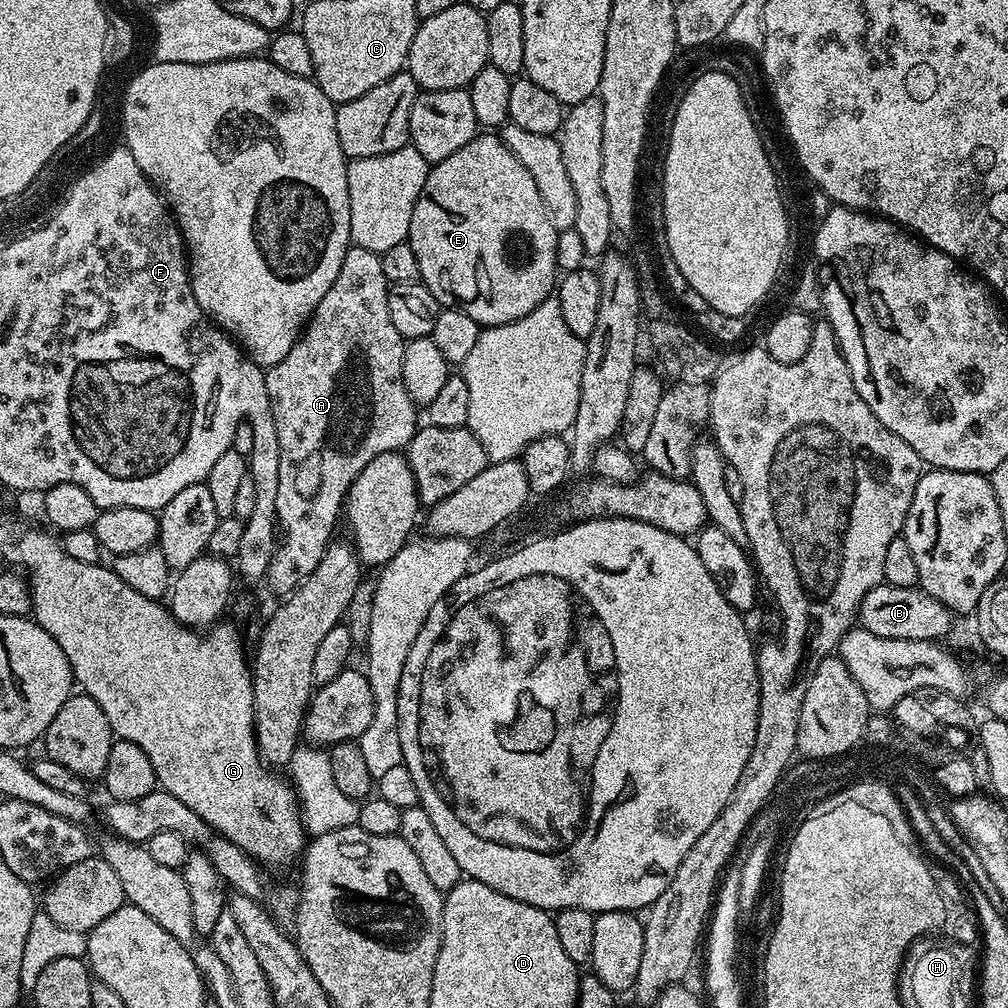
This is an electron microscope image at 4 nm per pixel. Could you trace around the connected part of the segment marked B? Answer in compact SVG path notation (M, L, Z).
M887 582L874 586L874 590L870 590L870 594L866 594L866 598L862 598L858 613L859 627L870 630L870 634L878 634L878 638L898 638L899 640L943 641L945 639L943 636L952 628L952 620L954 620L954 614L948 605L938 602L938 598L926 594L923 588L894 586Z

